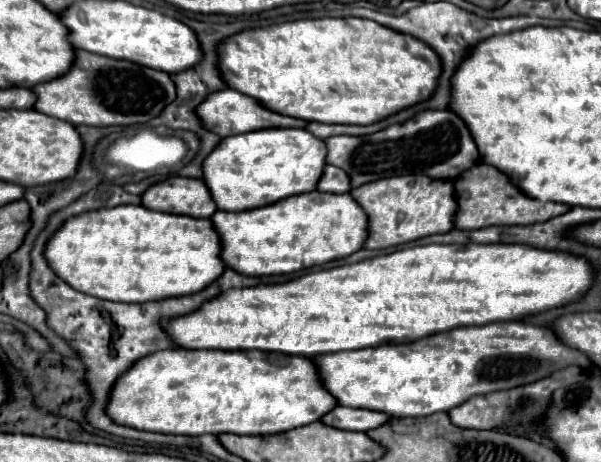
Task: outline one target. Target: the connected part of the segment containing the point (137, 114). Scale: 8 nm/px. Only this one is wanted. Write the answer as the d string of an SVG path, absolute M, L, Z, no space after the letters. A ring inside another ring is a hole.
M76 51L72 67L64 75L56 77L56 81L58 83L38 83L32 87L32 93L36 95L34 109L72 125L108 127L148 123L176 97L176 89L168 73L88 51Z

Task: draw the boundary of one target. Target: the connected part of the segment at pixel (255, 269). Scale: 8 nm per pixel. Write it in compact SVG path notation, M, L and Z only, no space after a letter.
M300 193L278 205L266 205L266 209L250 209L250 213L222 213L218 209L210 221L222 241L220 259L224 265L252 277L294 273L342 259L358 251L366 239L366 213L350 193Z

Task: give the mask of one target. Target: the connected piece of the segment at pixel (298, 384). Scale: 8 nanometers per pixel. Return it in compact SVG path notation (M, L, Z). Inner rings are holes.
M168 349L152 353L136 361L128 373L122 373L114 393L110 393L110 417L118 425L134 427L152 433L174 433L174 435L274 435L294 427L314 423L336 405L334 397L320 385L318 371L308 357L282 355L282 365L278 355L264 351L186 351Z

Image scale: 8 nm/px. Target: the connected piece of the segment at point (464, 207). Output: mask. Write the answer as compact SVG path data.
M474 165L454 181L454 197L458 203L458 211L454 215L456 229L482 229L490 225L532 225L548 221L556 215L566 213L570 207L562 203L542 203L526 197L518 187L510 183L510 179L490 165Z

